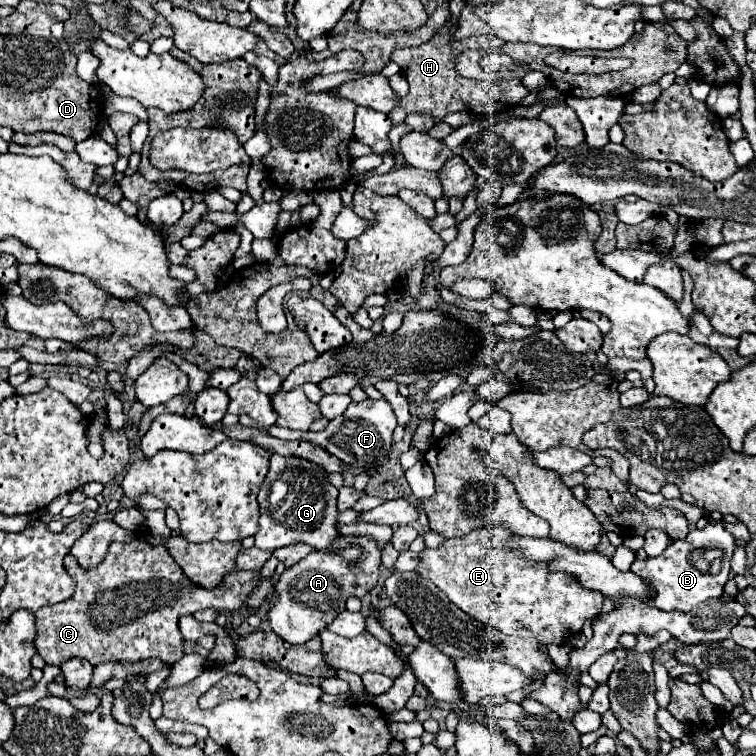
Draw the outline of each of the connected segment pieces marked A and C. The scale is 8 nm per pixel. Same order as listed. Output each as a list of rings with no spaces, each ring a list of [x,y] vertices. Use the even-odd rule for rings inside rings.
[[[340,536],[332,546],[310,552],[306,558],[286,568],[274,584],[278,598],[268,610],[268,624],[272,632],[288,644],[304,644],[306,640],[314,638],[320,628],[326,628],[330,620],[338,616],[338,612],[346,610],[346,598],[350,594],[362,598],[366,592],[370,592],[378,582],[378,570],[380,548],[370,536]],[[348,546],[358,546],[362,550],[358,564],[340,556],[340,550]]]
[[[144,540],[114,542],[106,558],[90,570],[84,570],[72,554],[64,558],[68,572],[76,580],[72,598],[40,608],[36,618],[34,646],[46,664],[60,666],[70,658],[86,658],[90,664],[100,662],[140,662],[146,658],[160,658],[174,664],[184,656],[184,638],[178,630],[178,616],[194,614],[202,608],[240,610],[258,586],[256,572],[234,572],[226,576],[224,584],[214,590],[202,590],[186,576],[174,558],[162,546],[150,546]]]

